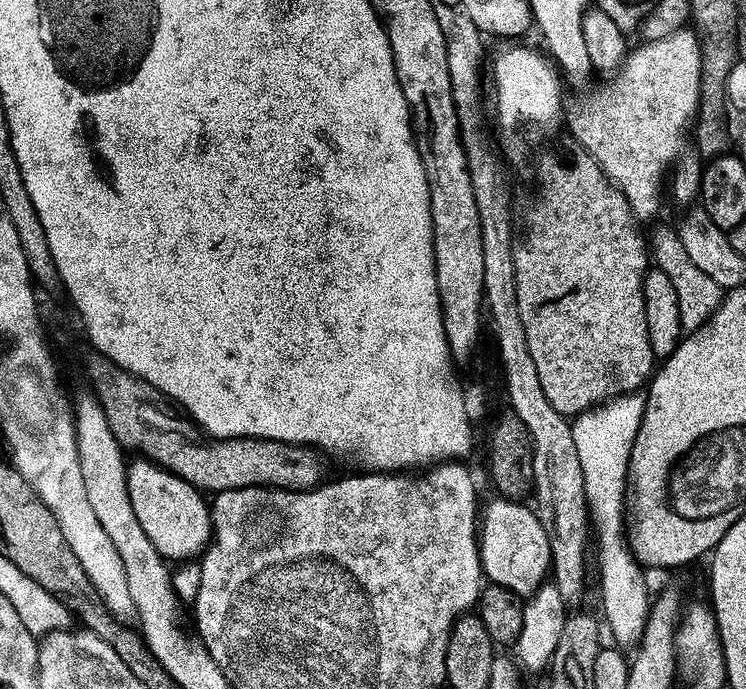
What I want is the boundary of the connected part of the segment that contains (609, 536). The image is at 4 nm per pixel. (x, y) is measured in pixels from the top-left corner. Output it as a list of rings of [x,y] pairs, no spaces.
[[[640,394],[615,396],[613,400],[605,400],[602,406],[581,412],[571,421],[574,443],[585,476],[585,498],[590,524],[594,529],[594,548],[596,544],[596,556],[600,562],[600,604],[604,607],[602,620],[607,635],[609,632],[617,640],[613,641],[624,650],[639,645],[650,607],[648,584],[643,576],[645,573],[634,559],[624,533],[632,443],[644,416],[644,402],[645,397]]]

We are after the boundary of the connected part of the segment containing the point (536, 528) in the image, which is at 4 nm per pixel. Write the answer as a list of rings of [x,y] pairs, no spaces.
[[[495,498],[496,500],[492,500],[488,505],[483,505],[482,508],[482,519],[478,524],[478,547],[480,549],[480,567],[482,569],[483,575],[487,577],[489,581],[493,584],[500,584],[504,588],[510,589],[510,591],[519,594],[521,597],[527,598],[532,595],[533,592],[536,591],[537,588],[540,587],[541,584],[545,583],[546,577],[550,572],[550,565],[552,562],[551,556],[551,548],[547,544],[547,536],[546,532],[543,529],[542,522],[539,521],[537,513],[533,511],[531,507],[527,508],[527,503],[517,502],[515,500],[510,500],[507,498]]]

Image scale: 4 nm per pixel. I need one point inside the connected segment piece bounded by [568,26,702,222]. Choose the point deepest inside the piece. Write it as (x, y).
(634, 127)

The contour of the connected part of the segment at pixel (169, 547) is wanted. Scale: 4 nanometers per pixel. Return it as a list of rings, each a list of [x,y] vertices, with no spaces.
[[[147,458],[133,460],[136,461],[133,464],[131,461],[126,468],[130,506],[134,506],[134,514],[138,522],[142,522],[142,530],[146,530],[146,538],[154,542],[154,550],[158,550],[158,554],[165,558],[173,556],[176,562],[199,557],[212,539],[209,501],[200,489],[161,468],[159,464]]]

